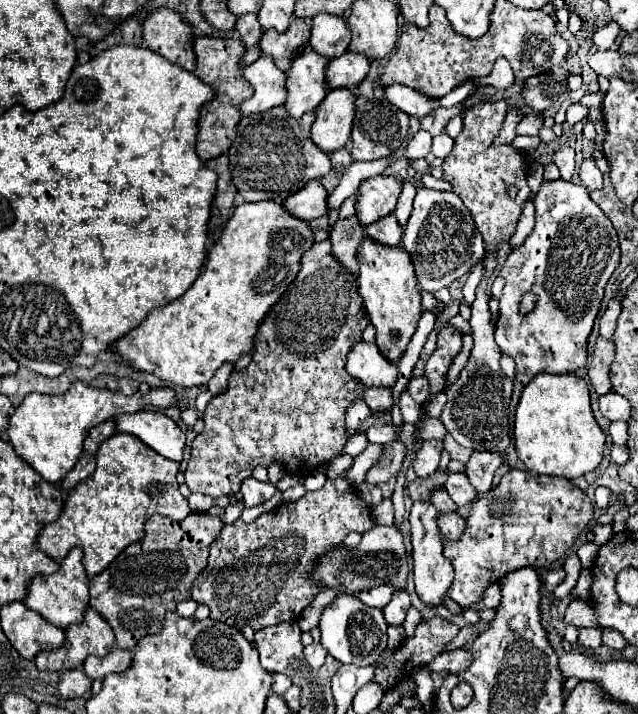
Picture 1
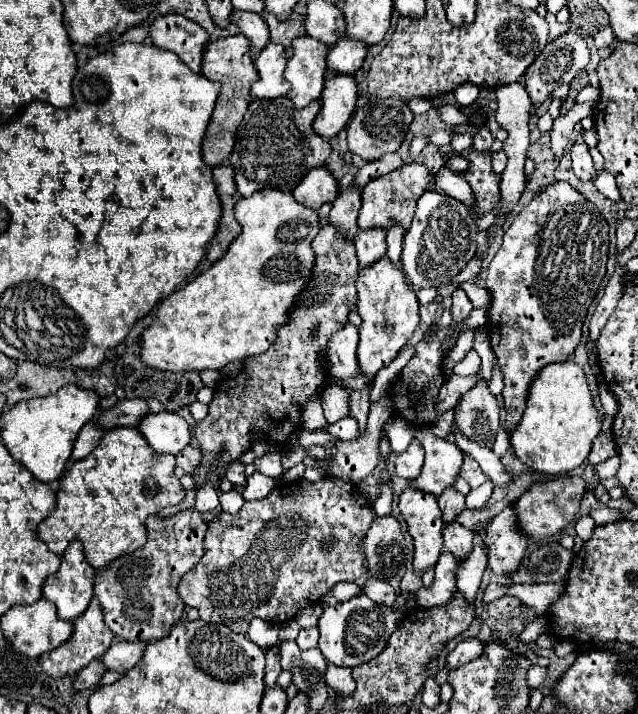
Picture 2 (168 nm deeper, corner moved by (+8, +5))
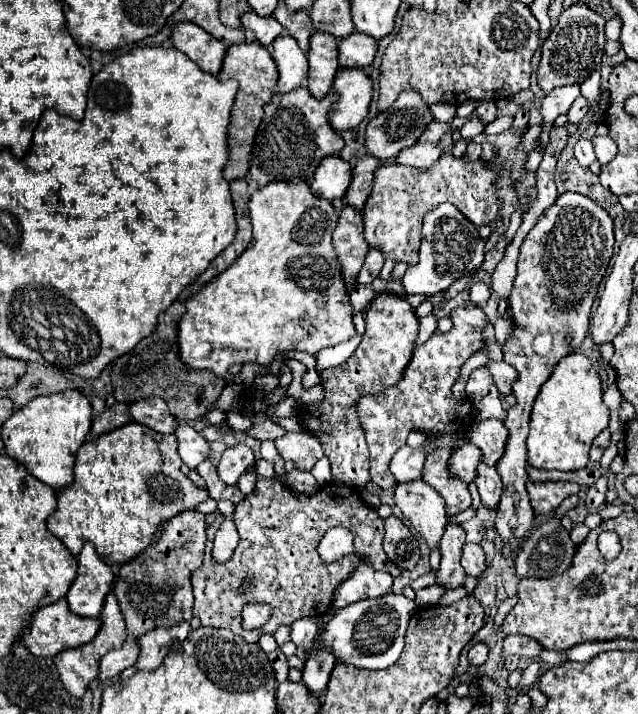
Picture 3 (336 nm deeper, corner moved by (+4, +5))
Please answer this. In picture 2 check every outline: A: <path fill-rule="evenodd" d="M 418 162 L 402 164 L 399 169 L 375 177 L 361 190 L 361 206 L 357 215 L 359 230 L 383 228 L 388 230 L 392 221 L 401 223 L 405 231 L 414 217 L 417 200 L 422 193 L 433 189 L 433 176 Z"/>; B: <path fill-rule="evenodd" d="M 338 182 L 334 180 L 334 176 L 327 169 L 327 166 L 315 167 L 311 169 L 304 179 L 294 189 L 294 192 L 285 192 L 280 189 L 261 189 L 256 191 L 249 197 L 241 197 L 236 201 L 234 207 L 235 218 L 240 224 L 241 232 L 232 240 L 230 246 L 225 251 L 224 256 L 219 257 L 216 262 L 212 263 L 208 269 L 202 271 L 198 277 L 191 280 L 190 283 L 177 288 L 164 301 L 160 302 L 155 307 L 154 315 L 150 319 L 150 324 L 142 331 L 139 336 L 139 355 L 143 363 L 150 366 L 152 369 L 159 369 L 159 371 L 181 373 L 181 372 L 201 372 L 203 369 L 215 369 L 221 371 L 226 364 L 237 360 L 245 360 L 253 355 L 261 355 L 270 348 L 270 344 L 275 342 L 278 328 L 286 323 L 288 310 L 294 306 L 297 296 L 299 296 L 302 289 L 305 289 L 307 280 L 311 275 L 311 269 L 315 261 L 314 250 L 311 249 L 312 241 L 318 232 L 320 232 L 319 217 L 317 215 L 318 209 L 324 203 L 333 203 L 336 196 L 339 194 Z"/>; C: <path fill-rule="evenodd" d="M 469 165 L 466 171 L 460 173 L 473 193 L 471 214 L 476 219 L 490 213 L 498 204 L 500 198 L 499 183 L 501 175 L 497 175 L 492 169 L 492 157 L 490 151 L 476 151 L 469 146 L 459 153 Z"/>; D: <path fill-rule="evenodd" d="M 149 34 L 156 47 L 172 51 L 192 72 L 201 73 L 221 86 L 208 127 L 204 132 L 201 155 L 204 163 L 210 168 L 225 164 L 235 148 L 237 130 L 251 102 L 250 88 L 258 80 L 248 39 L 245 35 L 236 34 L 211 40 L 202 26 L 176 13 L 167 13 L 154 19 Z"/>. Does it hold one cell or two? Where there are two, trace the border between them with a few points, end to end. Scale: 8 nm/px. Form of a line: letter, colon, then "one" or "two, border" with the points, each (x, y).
A: one
B: two, border (292, 192), (291, 195), (296, 200), (313, 208), (316, 212)
C: one
D: two, border (210, 39), (203, 47), (201, 72)

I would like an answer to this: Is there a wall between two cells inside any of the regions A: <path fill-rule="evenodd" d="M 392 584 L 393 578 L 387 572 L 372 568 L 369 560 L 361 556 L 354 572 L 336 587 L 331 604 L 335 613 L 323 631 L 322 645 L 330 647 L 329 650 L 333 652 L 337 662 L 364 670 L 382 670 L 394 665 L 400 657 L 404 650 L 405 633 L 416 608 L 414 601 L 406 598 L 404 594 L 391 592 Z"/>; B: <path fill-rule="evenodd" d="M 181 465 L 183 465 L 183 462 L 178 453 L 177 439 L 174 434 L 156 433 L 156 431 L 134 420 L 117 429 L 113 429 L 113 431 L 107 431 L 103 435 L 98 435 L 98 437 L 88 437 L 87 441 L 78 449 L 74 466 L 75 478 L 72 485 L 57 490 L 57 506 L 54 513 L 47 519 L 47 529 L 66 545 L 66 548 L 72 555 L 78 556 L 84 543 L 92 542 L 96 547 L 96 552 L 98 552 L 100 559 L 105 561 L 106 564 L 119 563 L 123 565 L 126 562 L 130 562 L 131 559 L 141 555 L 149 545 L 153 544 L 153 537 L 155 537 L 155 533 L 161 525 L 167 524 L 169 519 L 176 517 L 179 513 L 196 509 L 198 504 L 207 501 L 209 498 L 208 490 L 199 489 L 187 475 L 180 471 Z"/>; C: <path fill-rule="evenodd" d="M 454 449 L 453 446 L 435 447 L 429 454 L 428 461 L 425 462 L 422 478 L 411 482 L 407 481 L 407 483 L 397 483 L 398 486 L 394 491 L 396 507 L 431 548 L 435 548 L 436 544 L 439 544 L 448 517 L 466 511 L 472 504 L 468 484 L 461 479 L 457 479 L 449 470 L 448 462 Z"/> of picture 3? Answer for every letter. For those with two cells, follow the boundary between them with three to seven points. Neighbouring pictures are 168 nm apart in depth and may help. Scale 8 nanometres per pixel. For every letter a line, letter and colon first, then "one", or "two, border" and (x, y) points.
A: two, border (391, 592), (382, 596), (363, 598), (346, 604), (343, 607), (334, 608)
B: one
C: two, border (422, 477), (441, 496), (444, 501), (445, 512), (448, 516)

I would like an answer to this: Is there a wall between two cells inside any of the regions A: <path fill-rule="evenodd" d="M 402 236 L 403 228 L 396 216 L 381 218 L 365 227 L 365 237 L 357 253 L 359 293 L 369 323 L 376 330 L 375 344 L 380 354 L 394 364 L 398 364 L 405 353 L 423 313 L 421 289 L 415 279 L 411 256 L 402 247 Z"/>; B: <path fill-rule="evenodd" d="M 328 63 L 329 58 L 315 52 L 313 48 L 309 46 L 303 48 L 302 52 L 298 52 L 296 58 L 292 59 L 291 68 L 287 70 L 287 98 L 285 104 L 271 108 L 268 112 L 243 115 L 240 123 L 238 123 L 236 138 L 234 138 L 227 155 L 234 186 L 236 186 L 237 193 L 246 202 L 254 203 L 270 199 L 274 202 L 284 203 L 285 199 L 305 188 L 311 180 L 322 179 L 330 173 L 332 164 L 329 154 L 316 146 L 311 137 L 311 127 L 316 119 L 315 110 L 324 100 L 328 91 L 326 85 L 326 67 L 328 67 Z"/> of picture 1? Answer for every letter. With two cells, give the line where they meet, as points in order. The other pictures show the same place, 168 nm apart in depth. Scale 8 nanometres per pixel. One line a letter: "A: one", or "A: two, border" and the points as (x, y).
A: two, border (365, 235), (382, 245), (401, 246)
B: two, border (283, 106), (292, 117), (297, 118), (307, 111), (314, 112)

